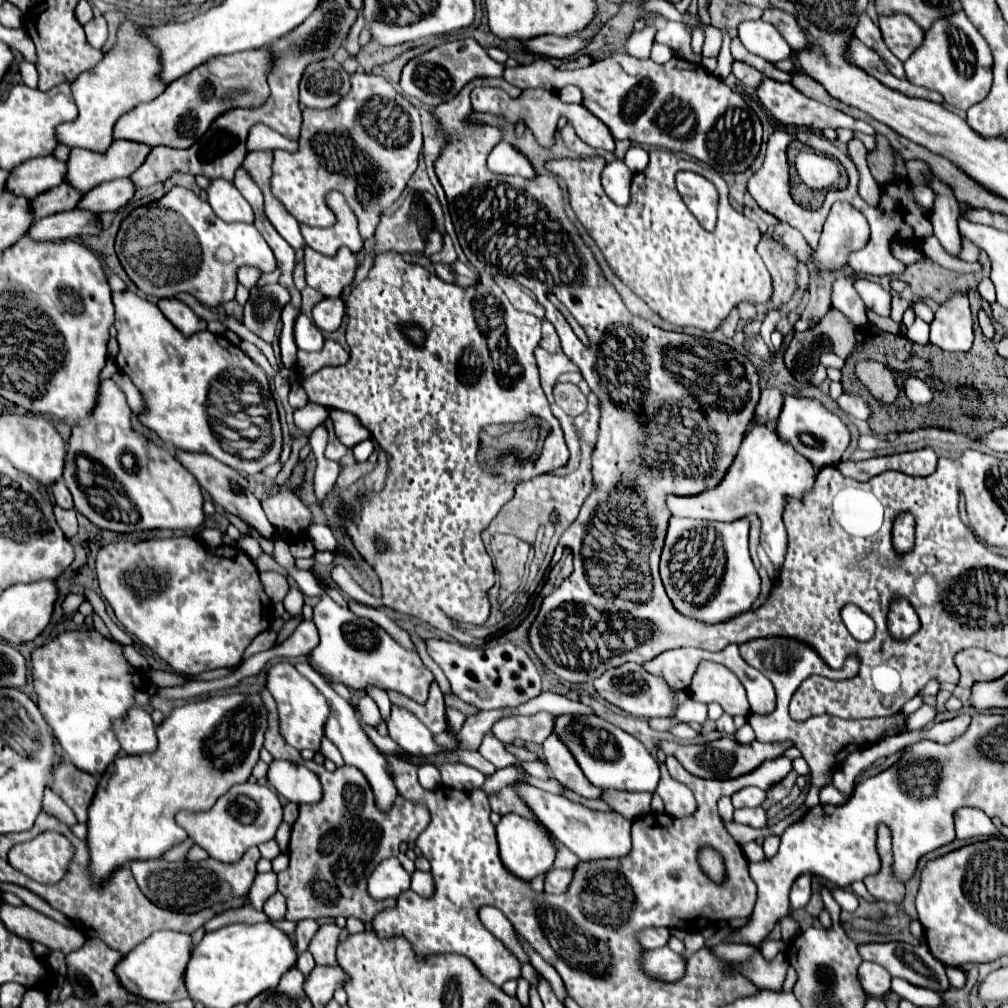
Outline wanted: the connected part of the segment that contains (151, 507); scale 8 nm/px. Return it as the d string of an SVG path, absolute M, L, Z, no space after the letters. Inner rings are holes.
M101 382L101 392L99 392L99 402L95 406L95 410L89 414L89 418L83 422L83 424L75 424L73 426L73 432L71 432L71 440L69 440L69 458L67 458L67 464L65 464L65 482L67 482L67 488L71 490L73 498L87 498L83 494L83 490L79 488L77 484L77 478L75 478L75 458L77 456L85 456L93 462L99 462L107 472L111 472L117 482L123 486L125 490L125 496L137 506L139 514L141 514L141 520L135 524L135 528L129 528L131 532L135 530L195 530L199 528L203 522L205 522L205 512L203 512L203 496L201 496L201 488L195 480L195 476L191 472L187 472L183 468L183 464L179 460L175 460L169 452L165 452L163 448L155 446L153 442L145 440L141 434L133 432L131 428L131 408L127 406L127 398L125 394L119 390L119 386L115 386L115 382ZM125 452L131 452L135 456L135 462L137 462L137 472L135 474L129 474L123 470L121 466L121 454Z

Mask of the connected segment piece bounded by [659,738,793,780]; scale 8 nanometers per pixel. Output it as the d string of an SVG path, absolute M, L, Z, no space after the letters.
M721 738L721 740L709 742L709 744L677 744L677 742L663 740L659 744L659 748L667 756L673 754L693 776L715 778L715 780L729 780L729 778L739 778L743 774L749 774L751 770L755 770L765 760L773 760L773 758L783 756L783 752L793 748L793 746L791 746L791 742L771 742L771 744L753 742L749 746L743 746L743 744L735 742L733 738Z

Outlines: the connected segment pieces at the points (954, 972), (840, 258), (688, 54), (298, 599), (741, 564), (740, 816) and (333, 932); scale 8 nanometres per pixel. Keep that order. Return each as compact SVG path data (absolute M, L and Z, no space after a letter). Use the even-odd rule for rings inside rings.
M946 967L946 974L949 978L950 984L957 989L961 989L965 986L966 983L966 975L965 973L959 968L955 967Z
M835 202L823 226L819 246L815 250L815 262L819 268L845 270L847 256L853 250L865 246L869 238L869 224L865 216L849 202Z
M667 22L665 28L661 28L661 30L657 32L655 40L661 42L661 44L667 44L667 46L673 48L673 50L677 50L679 56L689 58L689 60L693 60L695 64L701 62L701 56L697 56L697 54L691 52L691 34L689 34L687 28L685 28L683 24L679 24L679 22Z
M289 588L289 592L283 598L283 606L293 618L301 616L301 612L303 612L303 592L299 588Z
M745 518L741 520L735 520L735 522L729 522L729 524L715 524L715 530L719 530L723 534L723 546L727 550L727 566L725 566L725 574L723 574L723 580L721 580L721 586L715 594L715 598L711 602L707 602L705 606L701 608L695 608L687 602L683 602L681 598L675 598L675 610L679 610L681 614L687 614L689 618L695 618L699 622L711 622L707 618L717 618L713 622L723 622L723 618L735 618L747 610L751 610L753 602L757 600L761 588L761 580L759 580L759 574L757 574L757 568L753 566L751 562L751 556L749 556L749 550L747 550L747 534L749 534L749 522Z
M743 808L743 810L735 810L733 820L737 824L747 824L751 828L765 828L767 824L767 816L763 808Z
M323 924L321 930L315 934L315 938L311 940L309 952L313 954L315 962L319 966L333 966L337 964L335 960L335 946L337 946L337 938L339 938L339 926L335 924Z

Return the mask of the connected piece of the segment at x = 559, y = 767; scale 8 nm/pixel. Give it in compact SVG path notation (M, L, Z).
M549 736L543 742L543 754L545 754L545 764L555 780L559 780L565 788L577 792L579 796L585 798L599 798L601 790L589 784L589 780L583 776L579 766L575 766L575 760L571 758L571 752L565 750L563 742L559 742L555 736Z

